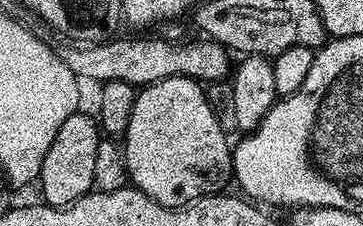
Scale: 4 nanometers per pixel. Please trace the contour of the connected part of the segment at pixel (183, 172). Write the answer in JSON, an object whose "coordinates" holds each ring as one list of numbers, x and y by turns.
{"coordinates":[[171,77,153,85,143,86,136,94,134,111,130,111,130,123,122,138,122,148,128,180,146,196,168,209,179,209,221,192,227,181,233,180,232,151,229,134,222,131,214,111,210,111,205,86,191,77]]}

